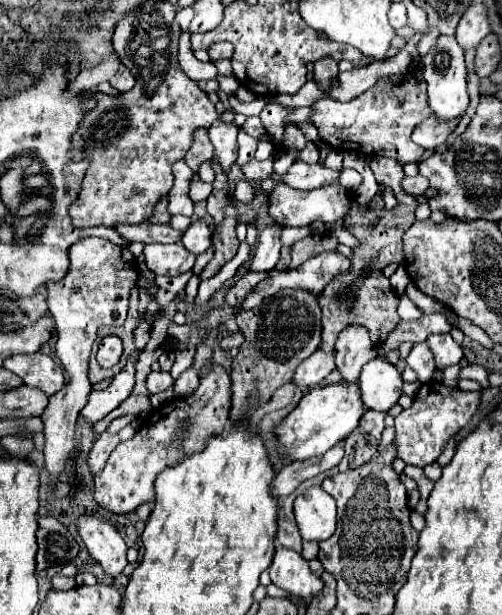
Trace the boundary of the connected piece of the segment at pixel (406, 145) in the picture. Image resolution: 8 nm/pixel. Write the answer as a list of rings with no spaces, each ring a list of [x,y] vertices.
[[[418,71],[378,79],[372,89],[364,91],[360,97],[348,103],[320,99],[312,105],[312,109],[314,115],[310,121],[318,127],[320,139],[330,143],[338,151],[358,151],[362,155],[392,157],[400,165],[420,163],[424,155],[424,149],[410,139],[414,127],[422,119],[432,115],[426,97],[426,83]]]

